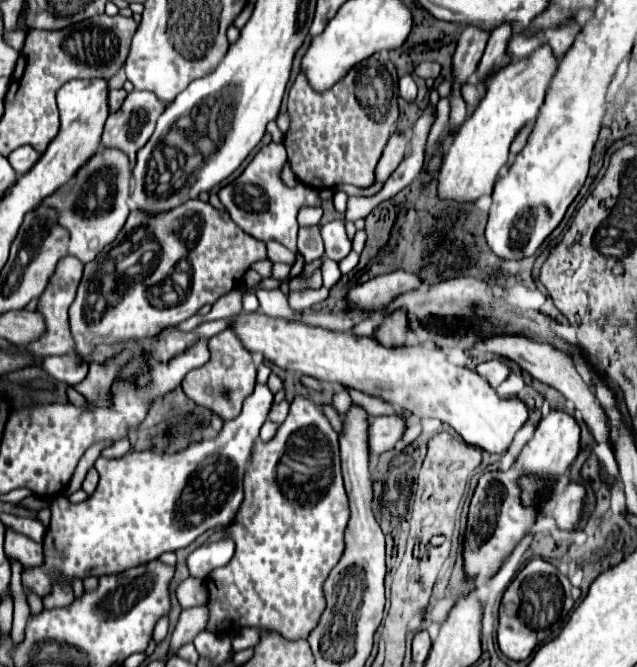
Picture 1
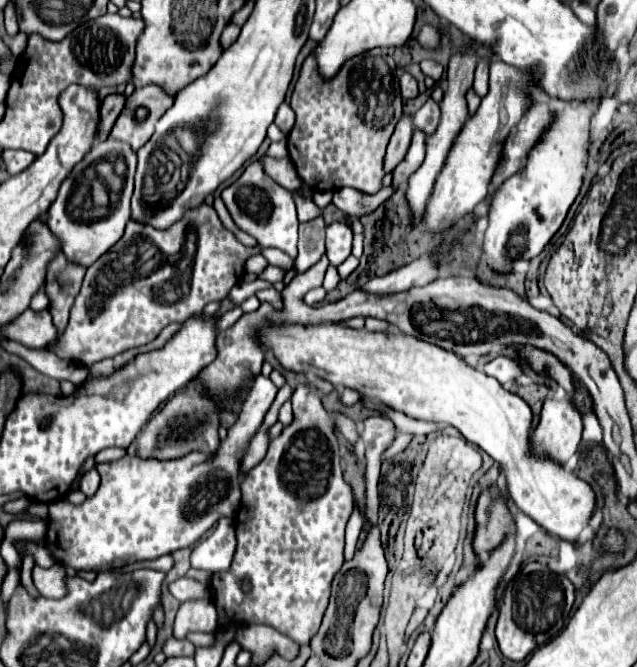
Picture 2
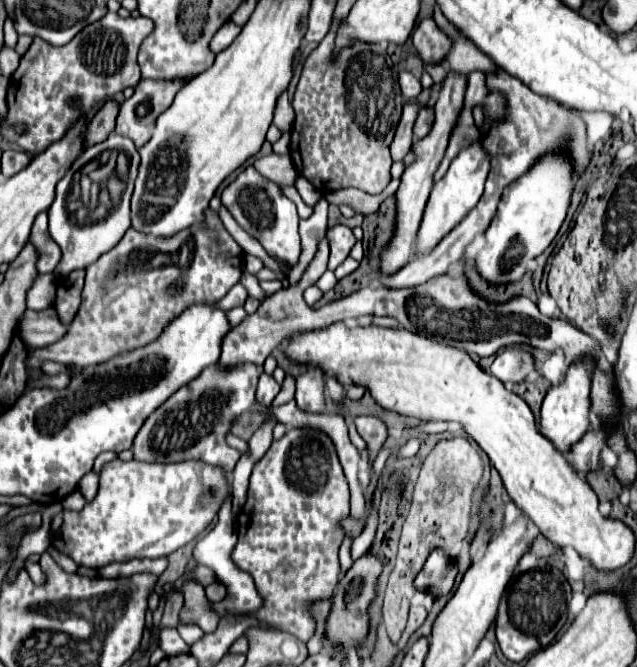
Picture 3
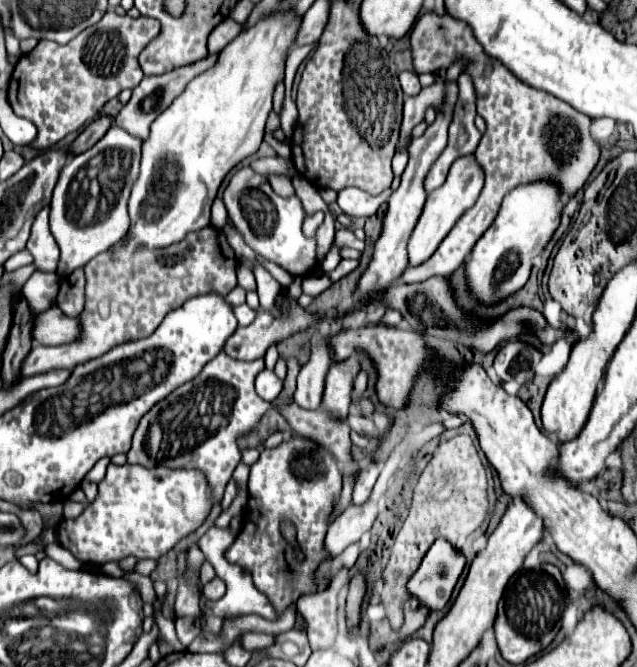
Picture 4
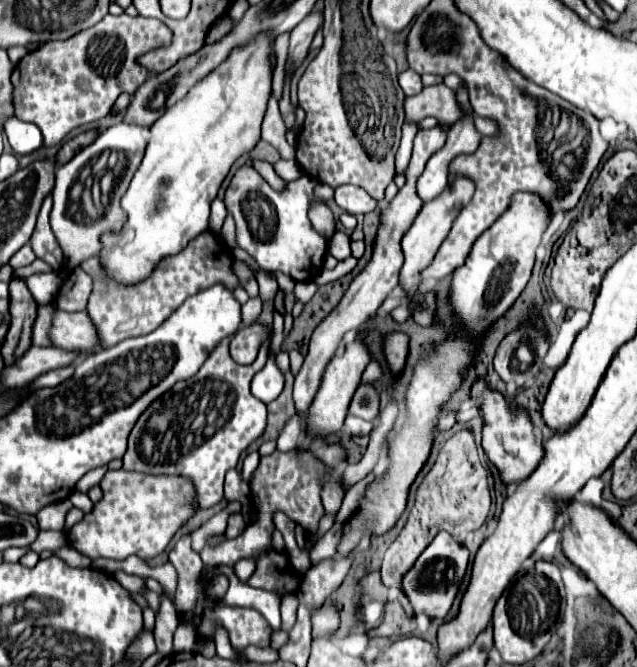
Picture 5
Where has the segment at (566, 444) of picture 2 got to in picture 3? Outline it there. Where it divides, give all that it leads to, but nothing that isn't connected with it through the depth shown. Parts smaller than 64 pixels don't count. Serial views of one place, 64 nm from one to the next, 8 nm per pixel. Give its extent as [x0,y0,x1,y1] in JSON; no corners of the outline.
[540,356,596,452]

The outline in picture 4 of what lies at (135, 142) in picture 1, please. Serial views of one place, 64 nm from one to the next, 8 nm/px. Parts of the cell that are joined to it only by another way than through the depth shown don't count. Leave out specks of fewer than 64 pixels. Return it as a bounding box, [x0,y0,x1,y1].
[116,54,218,138]

